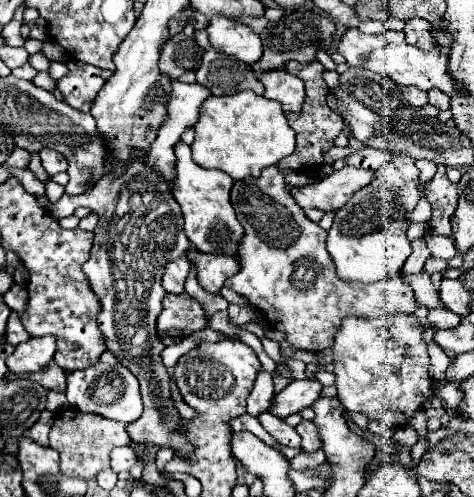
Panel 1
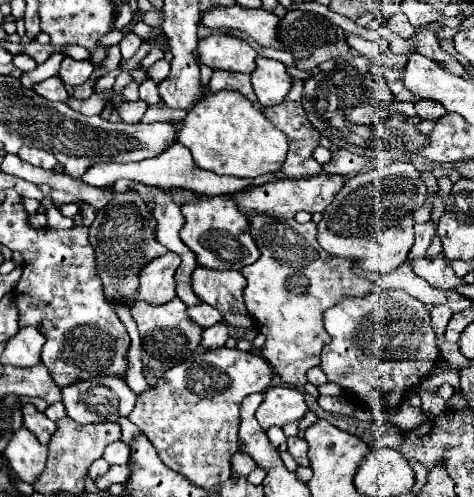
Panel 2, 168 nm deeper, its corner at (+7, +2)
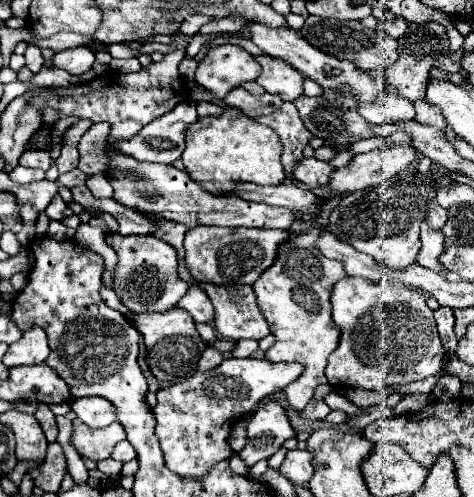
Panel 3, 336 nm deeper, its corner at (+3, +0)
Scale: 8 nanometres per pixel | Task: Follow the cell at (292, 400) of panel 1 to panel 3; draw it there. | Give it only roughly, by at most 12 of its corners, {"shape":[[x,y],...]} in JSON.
{"shape":[[264,402],[246,428],[240,458],[268,460],[294,430],[286,410]]}

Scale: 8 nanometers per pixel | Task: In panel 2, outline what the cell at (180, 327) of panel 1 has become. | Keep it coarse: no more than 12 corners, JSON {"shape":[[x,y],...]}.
{"shape":[[136,302],[144,352],[164,364],[190,358],[204,328],[184,302]]}

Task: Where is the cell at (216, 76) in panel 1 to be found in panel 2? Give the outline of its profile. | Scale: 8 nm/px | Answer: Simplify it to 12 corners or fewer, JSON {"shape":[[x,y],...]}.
{"shape":[[214,70],[210,92],[238,90],[256,102],[250,74]]}

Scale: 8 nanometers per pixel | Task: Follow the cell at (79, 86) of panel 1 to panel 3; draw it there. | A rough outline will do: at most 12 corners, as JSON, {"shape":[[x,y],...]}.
{"shape":[[70,48],[54,54],[58,68],[80,76],[92,68],[90,48]]}

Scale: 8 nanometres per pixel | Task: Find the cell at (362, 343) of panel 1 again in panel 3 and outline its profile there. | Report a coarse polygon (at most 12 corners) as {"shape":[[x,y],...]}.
{"shape":[[346,276],[332,288],[330,386],[438,376],[426,298]]}

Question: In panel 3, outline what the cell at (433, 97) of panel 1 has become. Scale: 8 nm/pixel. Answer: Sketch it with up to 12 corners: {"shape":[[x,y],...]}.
{"shape":[[426,100],[414,102],[420,124],[446,128],[440,108]]}

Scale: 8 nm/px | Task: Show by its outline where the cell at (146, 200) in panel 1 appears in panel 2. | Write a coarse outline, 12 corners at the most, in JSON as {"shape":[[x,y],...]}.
{"shape":[[138,192],[96,212],[90,244],[112,306],[166,254]]}

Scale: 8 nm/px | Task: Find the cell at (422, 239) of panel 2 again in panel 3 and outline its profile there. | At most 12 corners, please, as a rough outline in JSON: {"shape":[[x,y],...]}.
{"shape":[[436,202],[428,206],[428,222],[442,228],[448,218],[446,208]]}

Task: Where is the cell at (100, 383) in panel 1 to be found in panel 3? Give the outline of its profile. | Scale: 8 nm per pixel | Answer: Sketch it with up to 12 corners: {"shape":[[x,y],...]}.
{"shape":[[76,398],[72,410],[90,428],[116,420],[104,398]]}

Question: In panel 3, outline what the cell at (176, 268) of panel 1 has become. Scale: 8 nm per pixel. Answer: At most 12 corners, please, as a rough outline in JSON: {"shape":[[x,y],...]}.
{"shape":[[106,234],[114,292],[130,312],[166,312],[190,284],[154,236]]}

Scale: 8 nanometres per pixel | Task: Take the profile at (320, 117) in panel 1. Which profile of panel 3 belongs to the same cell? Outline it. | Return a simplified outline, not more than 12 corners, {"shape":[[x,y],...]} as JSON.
{"shape":[[292,102],[258,124],[272,128],[282,142],[282,164],[292,176],[292,164],[312,136]]}

